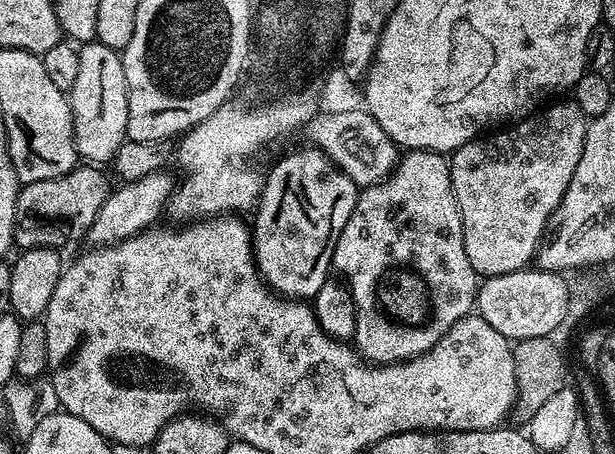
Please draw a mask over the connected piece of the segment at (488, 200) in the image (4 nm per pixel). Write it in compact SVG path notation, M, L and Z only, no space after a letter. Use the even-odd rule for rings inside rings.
M562 101L551 102L549 105L543 106L541 109L527 115L525 119L517 120L517 122L507 126L505 129L498 129L493 133L486 133L477 139L472 139L463 147L458 147L449 156L452 189L456 197L456 205L460 209L460 221L464 229L464 253L468 253L468 261L472 261L472 269L478 272L479 276L507 275L513 271L520 271L531 266L532 260L537 256L544 242L544 236L550 227L550 218L553 217L554 210L560 205L568 185L572 181L572 175L576 173L576 165L580 165L580 155L584 153L588 116L573 101L567 101L567 103L558 102Z

